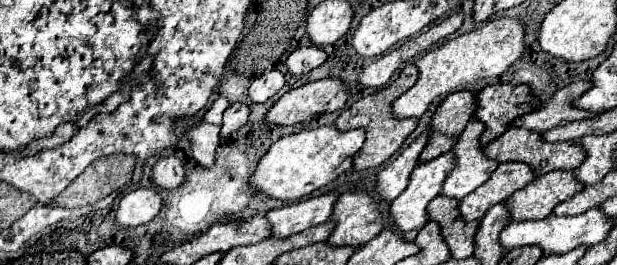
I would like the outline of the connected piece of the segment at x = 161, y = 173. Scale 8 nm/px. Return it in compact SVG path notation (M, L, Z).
M176 156L160 158L152 168L152 180L158 188L166 188L166 190L180 186L184 180L182 162Z

